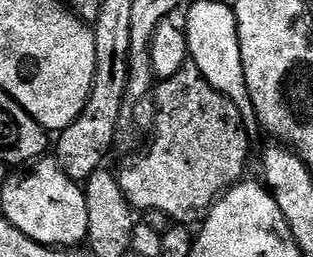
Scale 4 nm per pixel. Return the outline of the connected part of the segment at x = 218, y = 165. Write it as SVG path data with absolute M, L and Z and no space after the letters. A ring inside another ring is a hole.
M186 64L175 76L158 81L151 103L157 111L153 114L153 139L145 146L142 154L129 158L116 175L134 211L156 208L177 224L197 224L204 219L214 202L246 177L245 165L249 162L249 141L251 135L245 130L239 108L227 100L199 72L199 68Z

